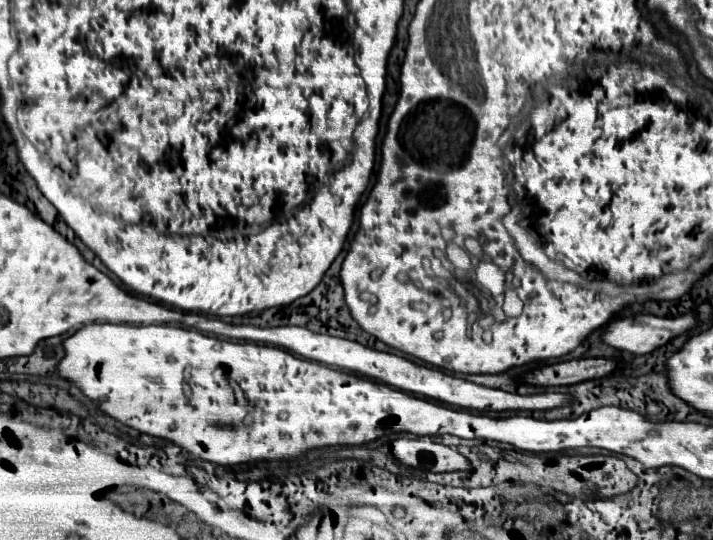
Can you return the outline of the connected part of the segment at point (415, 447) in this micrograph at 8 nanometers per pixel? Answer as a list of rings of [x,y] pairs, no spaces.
[[[396,438],[392,442],[394,456],[412,468],[422,468],[430,472],[458,472],[472,470],[472,464],[466,456],[460,456],[450,446],[434,444],[426,438]]]

